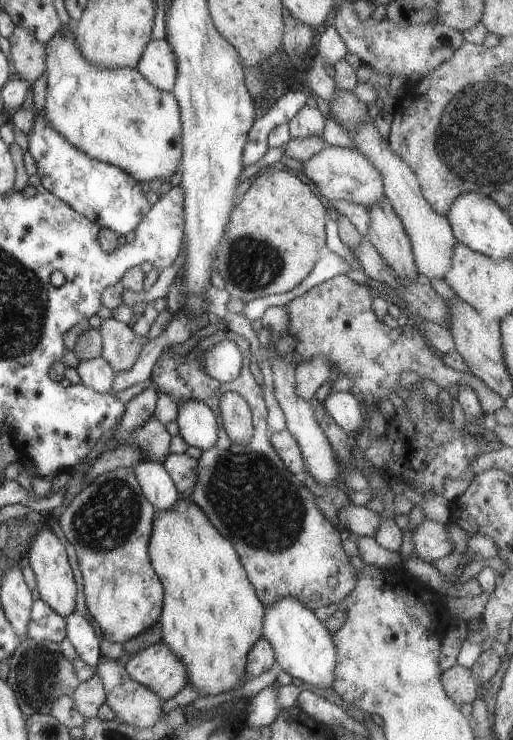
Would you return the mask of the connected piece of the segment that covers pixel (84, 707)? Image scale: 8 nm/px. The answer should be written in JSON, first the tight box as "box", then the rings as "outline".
{"box":[70,674,106,720],"outline":[[[94,674],[88,680],[81,681],[70,698],[74,700],[76,710],[84,716],[85,720],[96,718],[98,710],[106,702],[102,678]]]}

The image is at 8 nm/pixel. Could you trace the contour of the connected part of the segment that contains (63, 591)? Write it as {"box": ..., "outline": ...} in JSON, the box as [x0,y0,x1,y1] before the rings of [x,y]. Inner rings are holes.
{"box":[24,526,76,618],"outline":[[[49,526],[39,530],[30,542],[30,549],[25,554],[24,562],[32,568],[41,599],[64,618],[76,612],[76,582],[68,560],[68,554],[62,541]]]}

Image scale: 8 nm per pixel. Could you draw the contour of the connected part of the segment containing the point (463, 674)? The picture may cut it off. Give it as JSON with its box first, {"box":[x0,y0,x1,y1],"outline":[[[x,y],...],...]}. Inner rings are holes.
{"box":[441,664,480,706],"outline":[[[455,664],[441,673],[441,683],[449,698],[461,706],[476,700],[480,681],[470,667]]]}

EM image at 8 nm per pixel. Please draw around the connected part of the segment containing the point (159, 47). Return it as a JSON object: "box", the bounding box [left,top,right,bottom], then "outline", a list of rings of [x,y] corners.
{"box":[136,39,178,91],"outline":[[[152,39],[136,68],[152,86],[162,91],[172,91],[178,79],[176,56],[167,39]]]}

